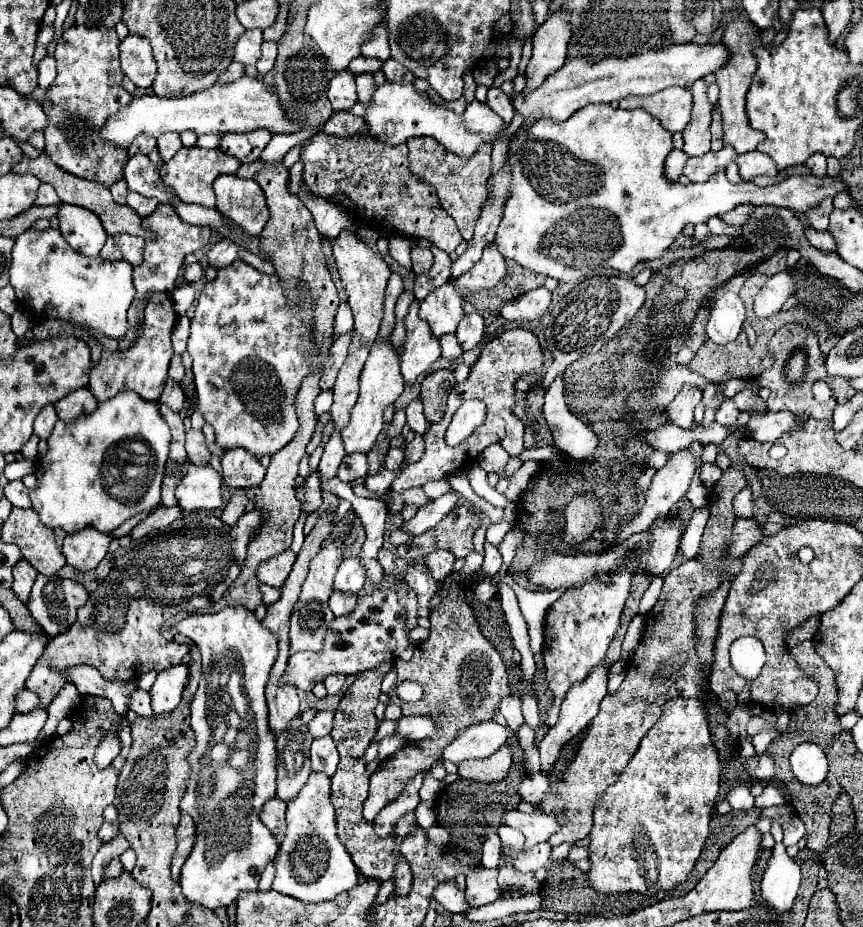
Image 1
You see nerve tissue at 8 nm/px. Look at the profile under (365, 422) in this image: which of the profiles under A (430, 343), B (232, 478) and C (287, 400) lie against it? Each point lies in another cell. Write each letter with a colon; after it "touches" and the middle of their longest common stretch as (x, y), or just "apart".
A: touches (399, 367)
B: apart
C: apart

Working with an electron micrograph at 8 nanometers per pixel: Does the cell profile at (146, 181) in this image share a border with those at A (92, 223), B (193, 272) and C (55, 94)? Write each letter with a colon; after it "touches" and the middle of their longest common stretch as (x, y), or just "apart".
A: apart
B: apart
C: touches (124, 166)

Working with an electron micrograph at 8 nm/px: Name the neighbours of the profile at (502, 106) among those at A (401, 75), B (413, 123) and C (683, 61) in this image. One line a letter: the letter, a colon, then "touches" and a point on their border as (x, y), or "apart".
A: apart
B: touches (496, 114)
C: touches (512, 104)

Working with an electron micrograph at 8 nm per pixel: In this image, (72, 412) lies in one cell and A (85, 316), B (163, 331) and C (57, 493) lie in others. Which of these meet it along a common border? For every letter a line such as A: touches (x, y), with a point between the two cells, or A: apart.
A: apart
B: touches (93, 394)
C: touches (79, 417)

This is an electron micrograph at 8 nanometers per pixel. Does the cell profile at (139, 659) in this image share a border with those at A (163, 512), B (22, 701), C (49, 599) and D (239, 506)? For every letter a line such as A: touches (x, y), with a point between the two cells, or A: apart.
A: touches (153, 530)
B: touches (35, 694)
C: touches (74, 620)
D: touches (237, 521)

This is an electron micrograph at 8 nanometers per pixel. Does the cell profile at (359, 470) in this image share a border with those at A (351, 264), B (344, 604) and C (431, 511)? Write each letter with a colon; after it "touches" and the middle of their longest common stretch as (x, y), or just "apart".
A: touches (339, 464)
B: apart
C: apart

